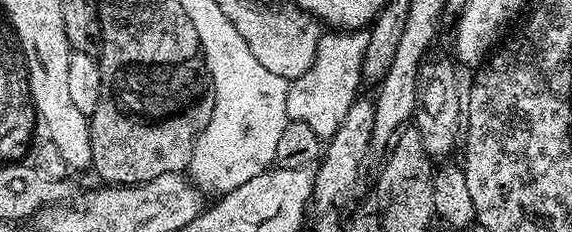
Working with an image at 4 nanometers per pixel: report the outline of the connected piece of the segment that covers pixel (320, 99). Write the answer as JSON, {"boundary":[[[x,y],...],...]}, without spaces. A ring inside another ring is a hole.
{"boundary":[[[366,31],[320,33],[312,66],[287,87],[288,119],[313,128],[320,140],[334,136],[337,128],[341,128],[341,120],[349,116],[349,108],[357,100],[355,93],[363,82],[365,48],[369,48]]]}

